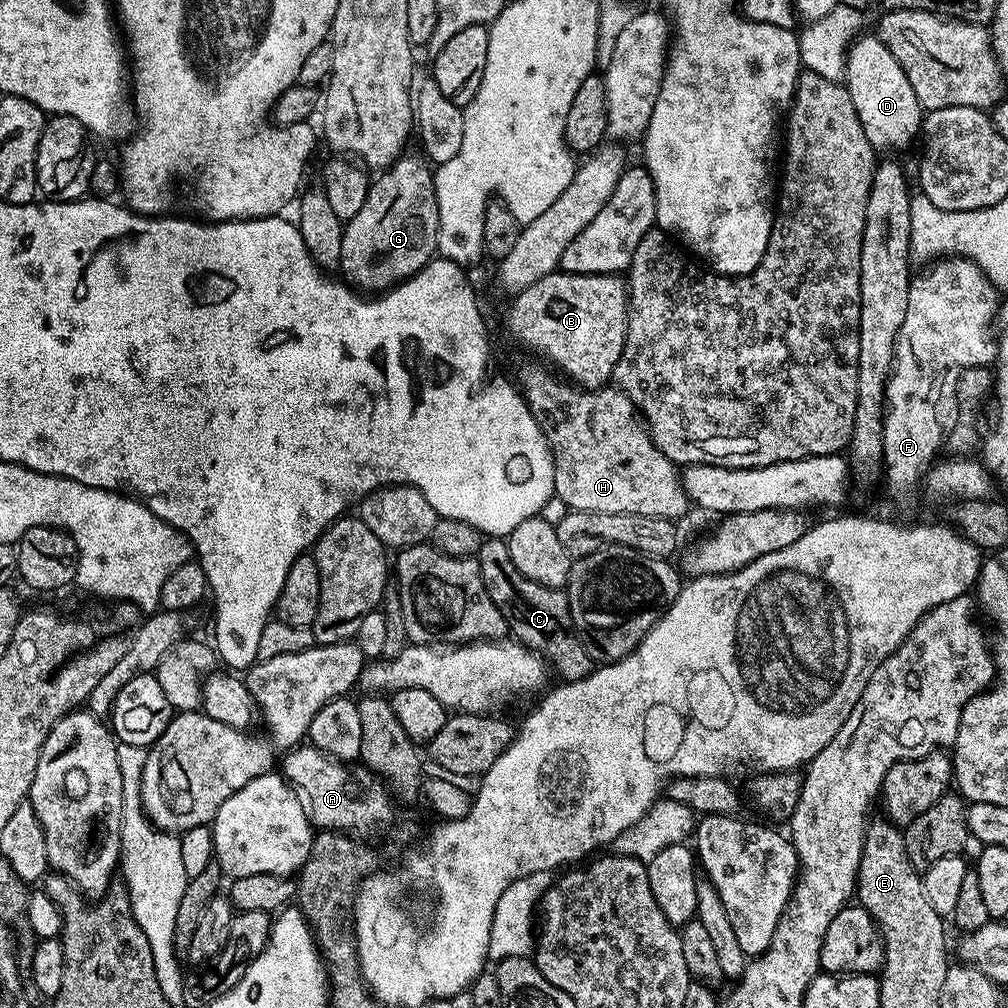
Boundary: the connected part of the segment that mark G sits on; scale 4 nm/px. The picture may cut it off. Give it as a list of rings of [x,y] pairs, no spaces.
[[[409,154],[401,155],[400,159],[394,161],[392,167],[381,171],[380,176],[371,181],[368,193],[366,194],[366,202],[362,202],[362,210],[358,210],[358,214],[354,214],[354,218],[350,218],[344,226],[342,234],[342,254],[340,255],[339,271],[342,273],[343,279],[349,285],[355,286],[360,290],[368,290],[364,288],[380,288],[376,290],[387,290],[395,285],[401,284],[404,280],[408,280],[414,274],[418,274],[425,266],[431,262],[437,255],[438,249],[438,198],[436,197],[436,178],[433,169],[430,167],[429,161],[423,155],[408,156]]]

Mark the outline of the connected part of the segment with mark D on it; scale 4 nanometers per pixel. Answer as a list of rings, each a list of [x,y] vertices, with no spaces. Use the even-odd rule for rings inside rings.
[[[875,34],[864,35],[857,35],[846,48],[843,83],[850,94],[850,102],[854,102],[858,122],[862,122],[862,130],[869,142],[872,143],[873,148],[877,150],[908,148],[915,140],[917,143],[918,137],[921,135],[926,115],[925,109],[921,108],[918,98],[914,94],[914,86],[910,86],[910,78],[906,78],[902,66],[898,66],[898,58],[894,58],[894,54],[890,54],[890,50],[880,41],[879,36]]]

